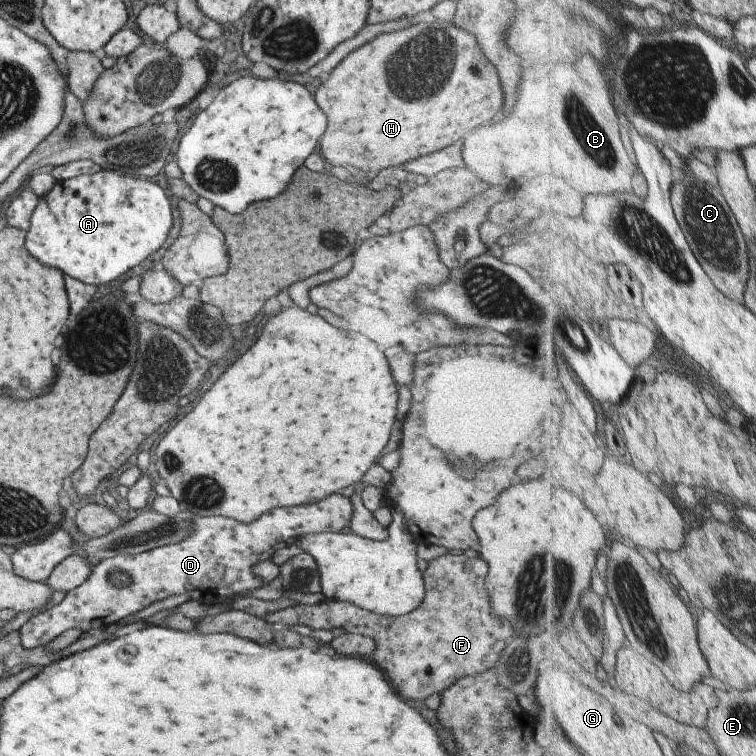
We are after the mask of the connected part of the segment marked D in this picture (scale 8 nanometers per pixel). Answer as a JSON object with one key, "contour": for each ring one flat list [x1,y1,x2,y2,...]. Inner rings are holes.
{"contour":[[336,493,326,497,320,502,304,506,278,507,262,513,258,520,244,524,230,517,198,516,194,514,194,534,186,540,180,540,178,544,162,545,152,550,135,555,118,555,102,560,90,570,90,576,86,582,69,590,64,599,47,611,42,611,28,618,19,628,24,648,38,648,44,644,50,644,54,638,58,638,62,632,73,628,79,628,82,632,98,630,104,626,110,626,119,622,130,614,158,602,168,596,176,594,204,595,206,592,219,593,223,600,242,596,245,592,261,588,268,582,262,582,252,574,252,568,260,562,268,562,274,556,274,552,280,548,288,548,296,544,300,536,306,534,337,533,344,530,351,523,354,506,350,498]]}

